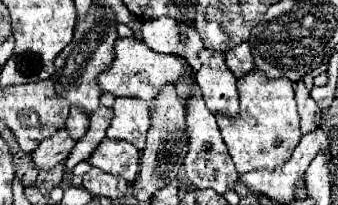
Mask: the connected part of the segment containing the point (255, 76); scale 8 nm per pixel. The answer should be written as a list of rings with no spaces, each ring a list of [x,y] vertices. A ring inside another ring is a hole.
[[[254,70],[238,80],[240,112],[234,120],[216,116],[222,138],[236,164],[238,174],[252,170],[276,170],[292,156],[296,142],[302,138],[300,116],[296,110],[294,84],[288,78],[270,80],[262,70]]]

